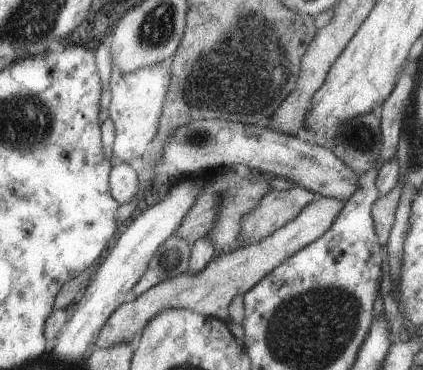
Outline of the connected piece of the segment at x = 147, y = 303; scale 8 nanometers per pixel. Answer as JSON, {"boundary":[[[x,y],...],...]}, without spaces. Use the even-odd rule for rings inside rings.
{"boundary":[[[318,196],[304,207],[292,221],[289,221],[283,228],[277,229],[271,236],[265,237],[258,243],[244,246],[243,249],[236,248],[229,252],[222,252],[202,271],[196,273],[186,271],[165,279],[140,294],[133,301],[124,302],[101,327],[95,347],[109,348],[116,344],[132,343],[138,333],[152,319],[152,316],[158,315],[162,310],[168,308],[188,308],[200,312],[202,315],[229,322],[230,302],[237,295],[243,296],[291,255],[324,235],[324,232],[328,231],[328,228],[335,222],[344,204],[334,198]]]}

